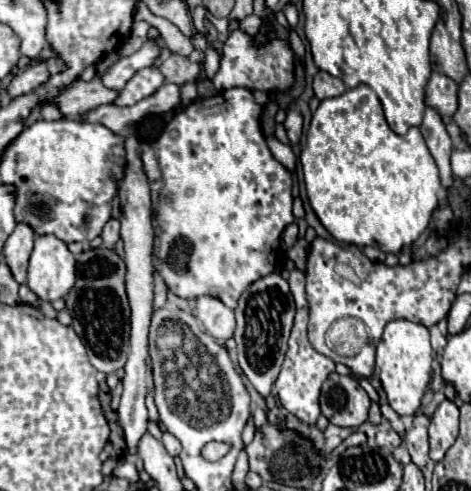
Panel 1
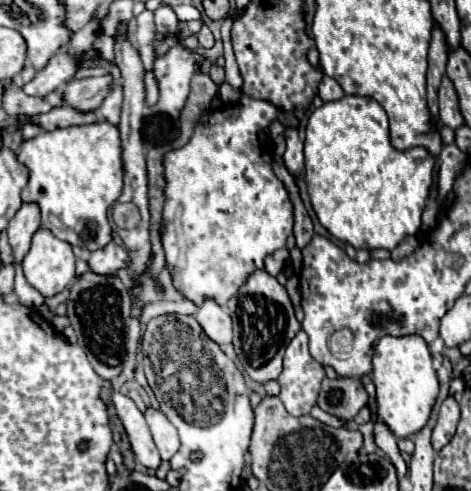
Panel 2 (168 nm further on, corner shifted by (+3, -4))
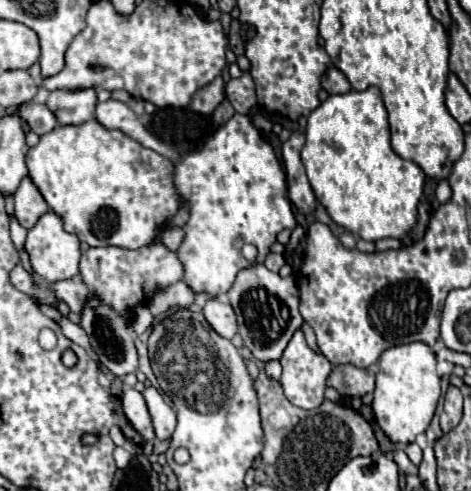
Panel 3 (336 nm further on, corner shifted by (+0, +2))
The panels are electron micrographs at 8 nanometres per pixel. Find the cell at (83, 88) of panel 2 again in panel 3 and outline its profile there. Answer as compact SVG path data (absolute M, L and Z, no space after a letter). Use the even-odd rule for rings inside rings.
M52 91L46 105L56 113L58 125L82 125L84 121L94 119L96 91Z

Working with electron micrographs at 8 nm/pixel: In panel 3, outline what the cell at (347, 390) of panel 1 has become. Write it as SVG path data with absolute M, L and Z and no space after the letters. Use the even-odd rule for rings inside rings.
M336 365L326 381L326 385L334 387L340 395L346 397L362 397L375 388L375 374L368 369L360 369L354 365Z

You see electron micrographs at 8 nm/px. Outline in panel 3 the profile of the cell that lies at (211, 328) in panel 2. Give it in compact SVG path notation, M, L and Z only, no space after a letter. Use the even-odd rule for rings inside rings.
M208 299L204 305L204 317L212 329L224 339L232 339L238 333L236 313L230 303L220 303L218 299Z

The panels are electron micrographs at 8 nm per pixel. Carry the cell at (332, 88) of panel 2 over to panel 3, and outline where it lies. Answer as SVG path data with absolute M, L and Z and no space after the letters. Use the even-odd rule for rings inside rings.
M330 67L322 79L322 87L332 95L332 93L348 93L350 91L350 83L346 79L346 75L336 69L336 67Z

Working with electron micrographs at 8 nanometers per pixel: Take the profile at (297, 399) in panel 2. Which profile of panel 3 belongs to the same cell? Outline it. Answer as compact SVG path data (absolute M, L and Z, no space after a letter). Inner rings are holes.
M300 329L294 333L288 347L284 349L284 353L280 357L280 363L282 363L282 369L284 369L282 377L280 377L280 383L282 383L282 389L284 389L284 395L288 397L288 401L296 407L302 407L302 409L318 407L324 401L326 379L332 371L332 365L324 355L318 355L316 351L312 351L308 347L308 343L304 339L304 333Z

